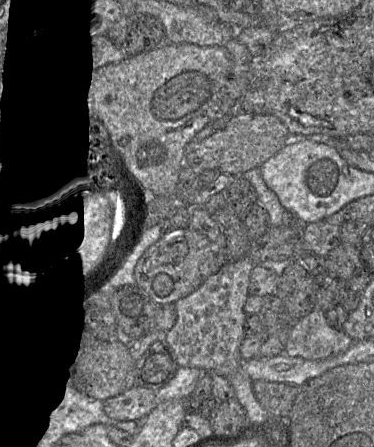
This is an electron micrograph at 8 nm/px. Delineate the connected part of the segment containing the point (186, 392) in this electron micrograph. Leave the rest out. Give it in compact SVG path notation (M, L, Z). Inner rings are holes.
M179 367L174 378L164 387L159 389L156 393L157 404L168 400L185 400L191 397L197 382L204 375L209 374L202 369L198 368L184 368Z

